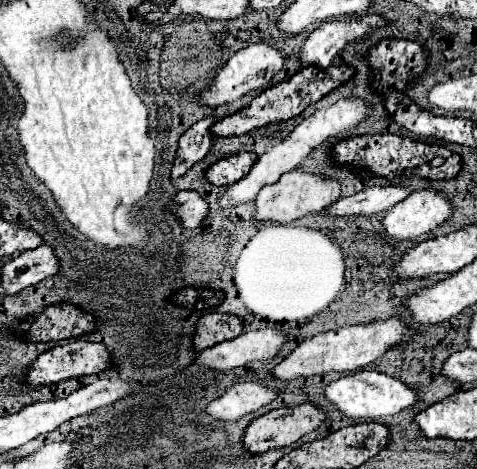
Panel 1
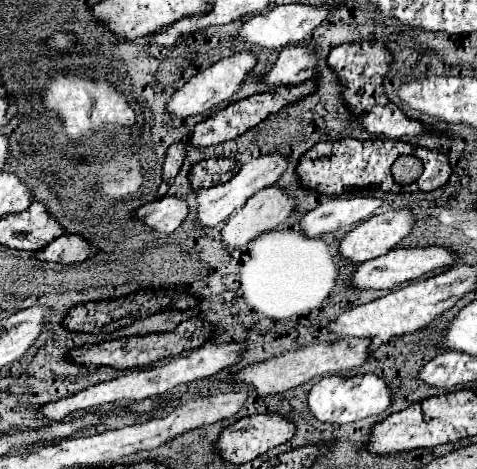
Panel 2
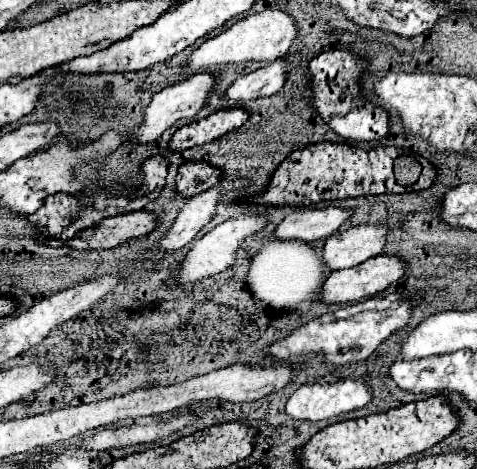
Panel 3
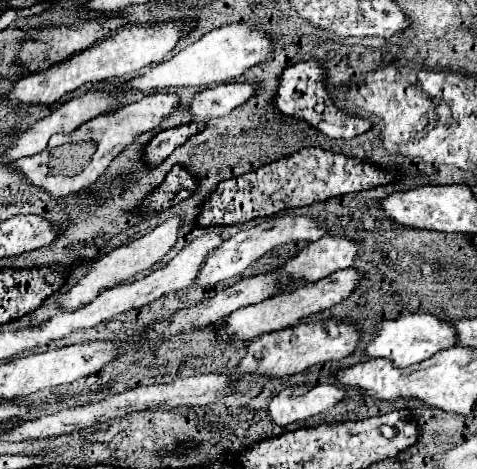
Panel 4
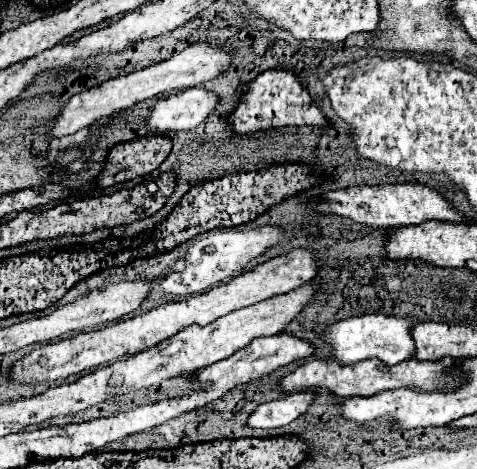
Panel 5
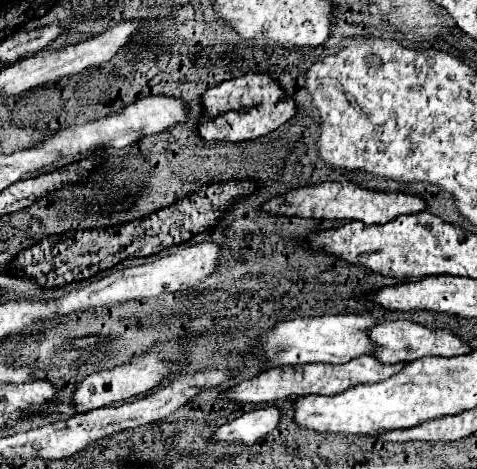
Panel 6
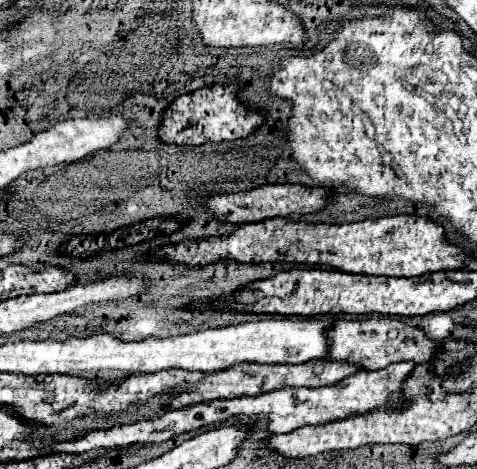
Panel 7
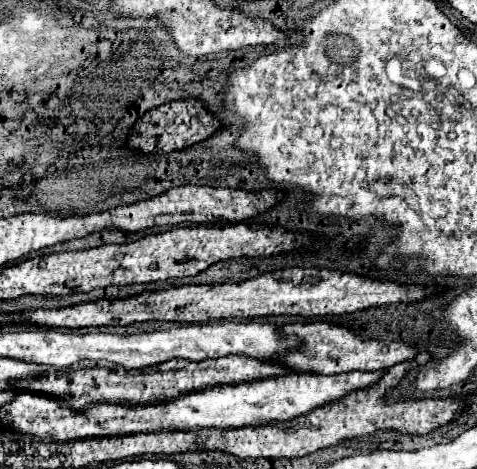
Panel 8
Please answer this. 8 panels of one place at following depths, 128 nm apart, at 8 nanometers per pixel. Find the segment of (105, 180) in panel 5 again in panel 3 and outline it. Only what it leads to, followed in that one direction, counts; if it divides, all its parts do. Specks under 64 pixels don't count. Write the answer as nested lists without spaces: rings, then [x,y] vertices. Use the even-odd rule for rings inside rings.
[[[246,108],[218,110],[204,120],[192,122],[192,124],[176,130],[176,134],[170,140],[170,148],[172,150],[186,150],[192,146],[200,146],[200,144],[218,140],[224,134],[238,130],[248,118],[250,118],[250,112]]]

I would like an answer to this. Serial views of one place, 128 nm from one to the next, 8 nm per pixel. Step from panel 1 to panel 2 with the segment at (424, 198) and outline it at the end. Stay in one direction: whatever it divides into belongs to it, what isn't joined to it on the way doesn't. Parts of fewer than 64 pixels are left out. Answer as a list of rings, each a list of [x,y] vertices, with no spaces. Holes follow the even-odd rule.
[[[388,210],[386,214],[376,214],[370,220],[358,224],[354,230],[350,230],[342,238],[338,252],[352,262],[372,260],[392,250],[414,228],[416,216],[412,210]]]

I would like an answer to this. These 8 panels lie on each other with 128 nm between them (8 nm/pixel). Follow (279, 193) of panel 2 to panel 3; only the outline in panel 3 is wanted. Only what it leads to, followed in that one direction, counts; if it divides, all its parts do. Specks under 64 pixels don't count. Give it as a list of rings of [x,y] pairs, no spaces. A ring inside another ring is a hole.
[[[240,214],[236,218],[226,220],[224,224],[216,226],[206,236],[196,240],[194,248],[188,252],[188,256],[186,256],[186,260],[184,260],[182,268],[180,268],[178,282],[198,282],[202,278],[208,278],[212,274],[218,274],[218,272],[230,268],[232,260],[236,260],[236,248],[240,248],[240,244],[248,236],[260,232],[264,226],[266,226],[266,218],[262,214]]]

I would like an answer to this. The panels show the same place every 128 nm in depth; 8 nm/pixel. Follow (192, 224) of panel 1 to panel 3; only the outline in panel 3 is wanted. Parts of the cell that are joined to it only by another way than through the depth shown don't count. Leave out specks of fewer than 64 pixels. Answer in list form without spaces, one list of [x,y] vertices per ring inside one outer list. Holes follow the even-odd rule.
[[[138,210],[100,220],[92,228],[80,230],[66,244],[76,250],[110,250],[130,238],[142,238],[156,228],[156,214],[152,210]]]

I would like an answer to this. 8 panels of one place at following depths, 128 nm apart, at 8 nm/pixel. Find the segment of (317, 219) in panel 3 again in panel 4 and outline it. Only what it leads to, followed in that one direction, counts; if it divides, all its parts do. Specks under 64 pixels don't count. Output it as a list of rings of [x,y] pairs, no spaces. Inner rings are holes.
[[[284,214],[284,216],[272,216],[270,222],[262,222],[254,228],[246,228],[246,230],[240,230],[238,234],[234,234],[232,238],[228,238],[222,248],[218,248],[216,252],[212,252],[206,262],[204,262],[204,268],[200,270],[198,278],[196,278],[196,284],[198,286],[208,286],[208,284],[218,284],[222,280],[228,280],[228,278],[236,278],[240,276],[252,262],[256,262],[260,256],[264,256],[266,252],[274,250],[276,246],[282,246],[282,244],[288,244],[288,242],[314,242],[314,240],[320,240],[322,236],[326,236],[326,224],[316,220],[316,218],[310,218],[310,216],[292,216],[292,214]]]

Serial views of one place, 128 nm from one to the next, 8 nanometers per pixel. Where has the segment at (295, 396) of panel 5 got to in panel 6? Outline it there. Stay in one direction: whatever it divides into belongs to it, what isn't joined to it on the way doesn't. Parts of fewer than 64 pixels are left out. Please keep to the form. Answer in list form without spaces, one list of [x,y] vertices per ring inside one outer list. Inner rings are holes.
[[[266,406],[266,408],[244,412],[234,422],[220,426],[214,434],[214,440],[226,440],[234,444],[252,446],[258,438],[262,438],[264,434],[270,434],[280,424],[282,416],[284,412],[278,406]]]

